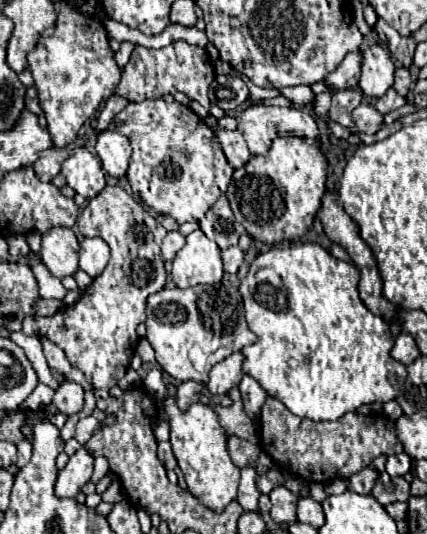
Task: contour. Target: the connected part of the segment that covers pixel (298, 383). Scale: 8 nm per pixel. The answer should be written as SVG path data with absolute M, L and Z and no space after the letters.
M292 244L286 248L274 246L258 254L250 264L248 276L240 282L246 322L258 336L256 344L242 348L242 370L296 416L338 420L362 404L394 400L406 382L406 366L390 356L394 346L390 326L362 304L358 298L358 278L360 272L354 264L330 256L322 246Z

